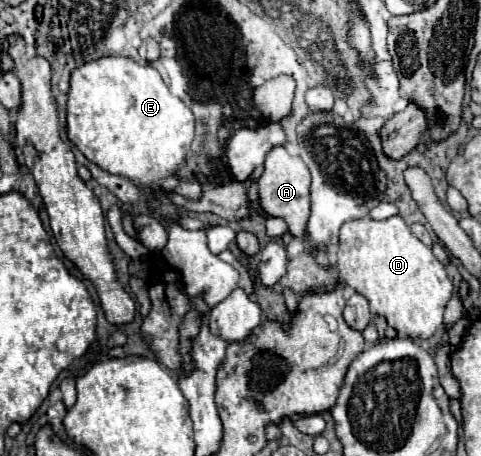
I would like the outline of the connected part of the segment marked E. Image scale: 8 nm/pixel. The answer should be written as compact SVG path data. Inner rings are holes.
M109 56L77 68L71 76L67 100L67 136L99 168L139 182L139 188L149 194L181 194L189 200L199 200L203 194L203 184L195 174L191 178L179 176L185 150L191 146L195 136L193 114L169 92L163 78L151 64L137 64L131 58Z

